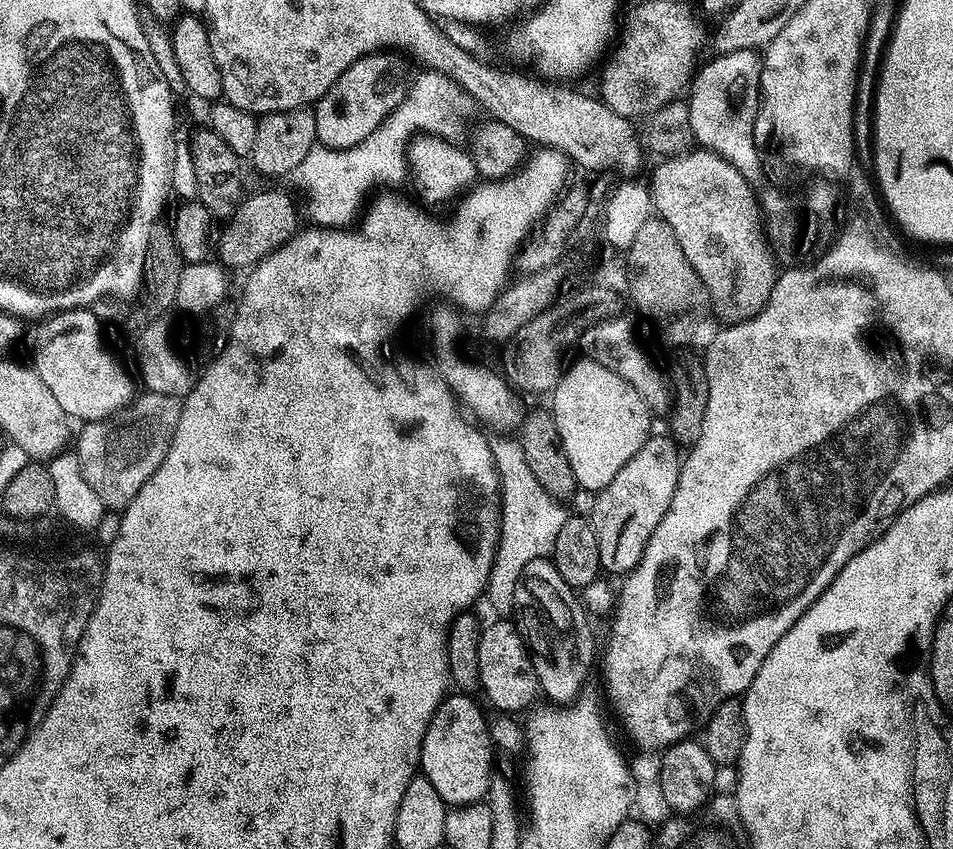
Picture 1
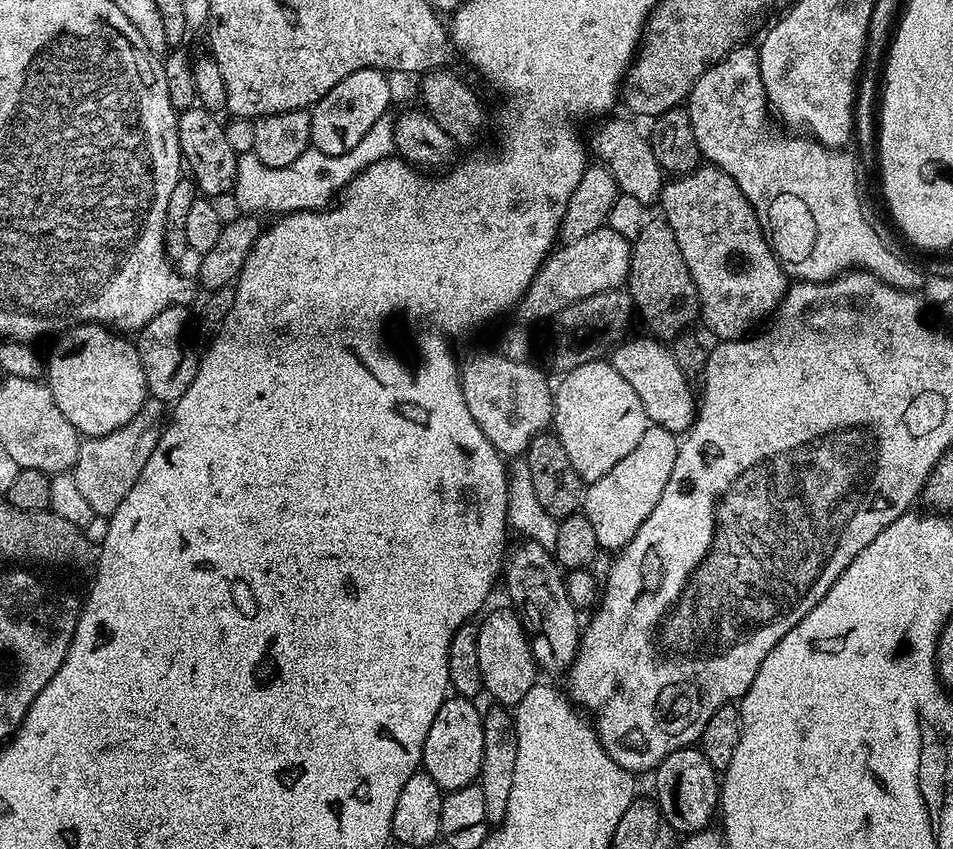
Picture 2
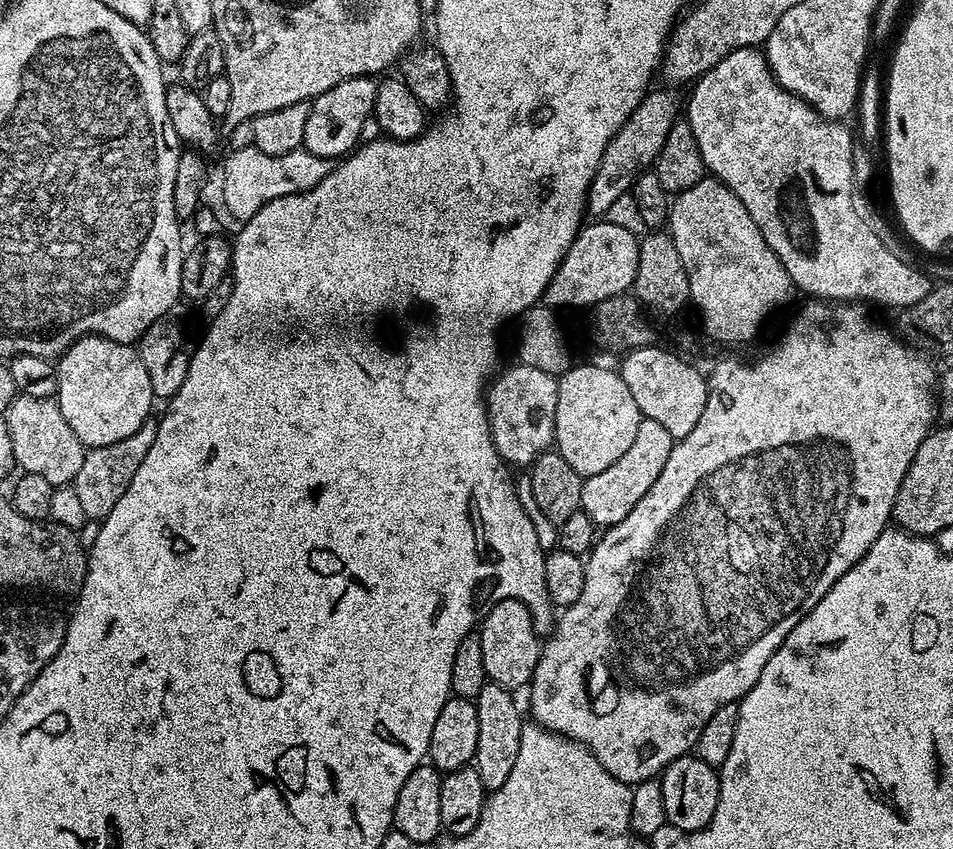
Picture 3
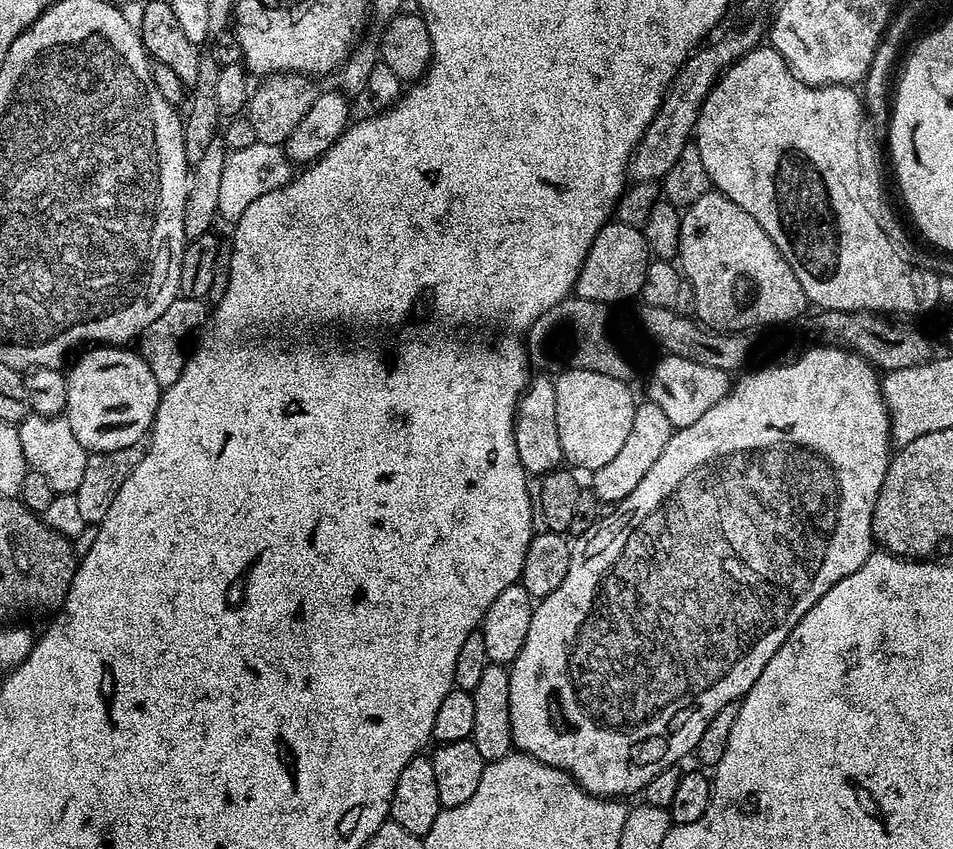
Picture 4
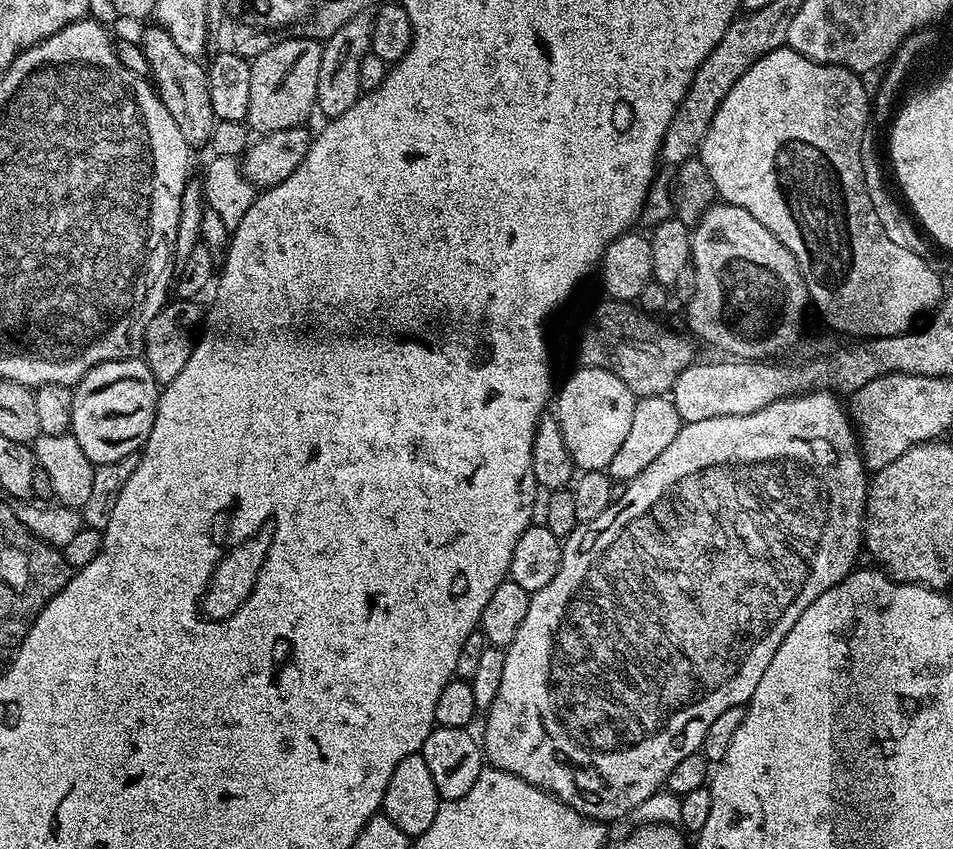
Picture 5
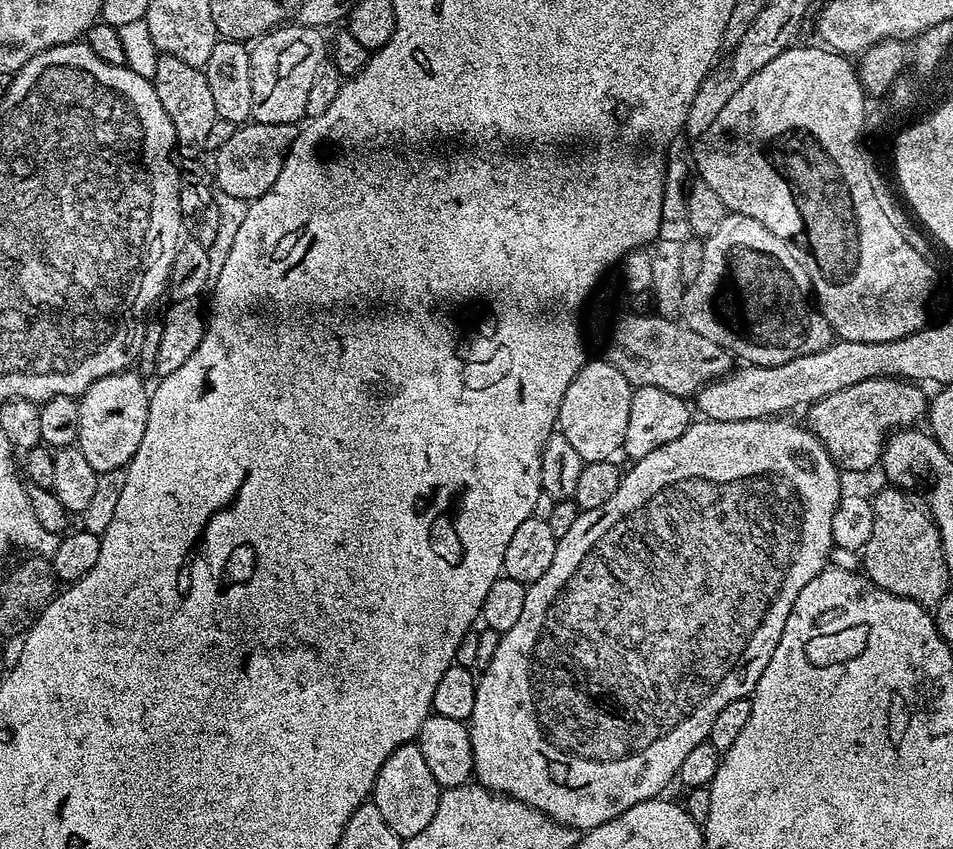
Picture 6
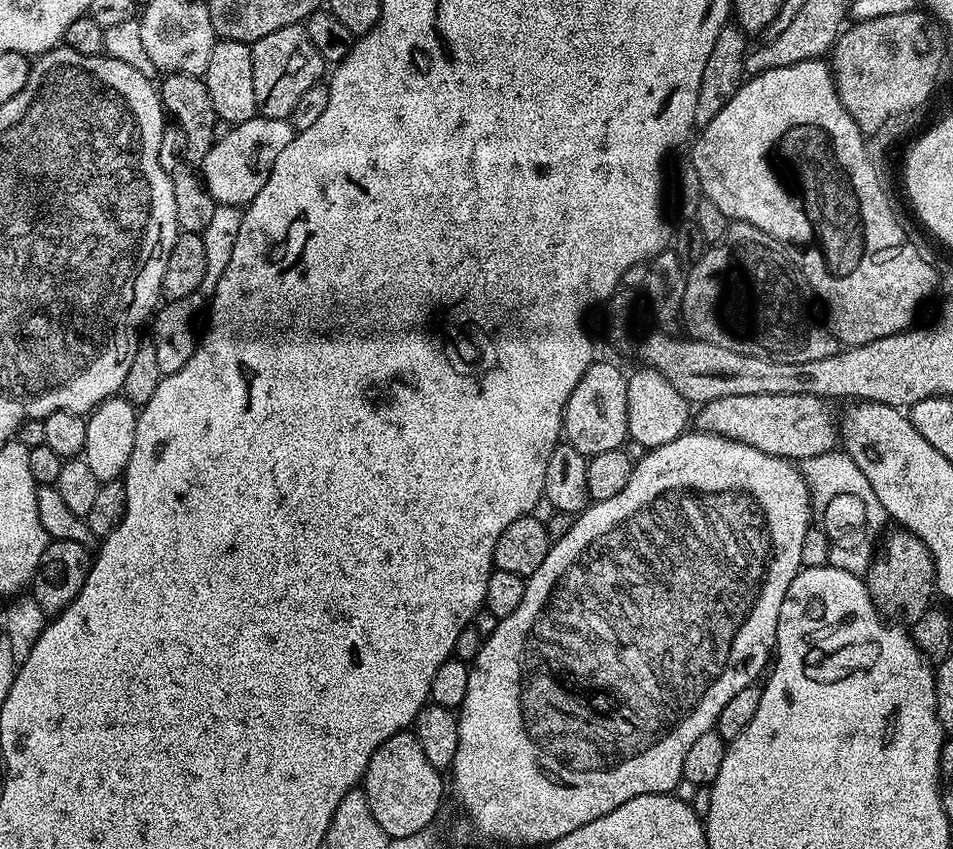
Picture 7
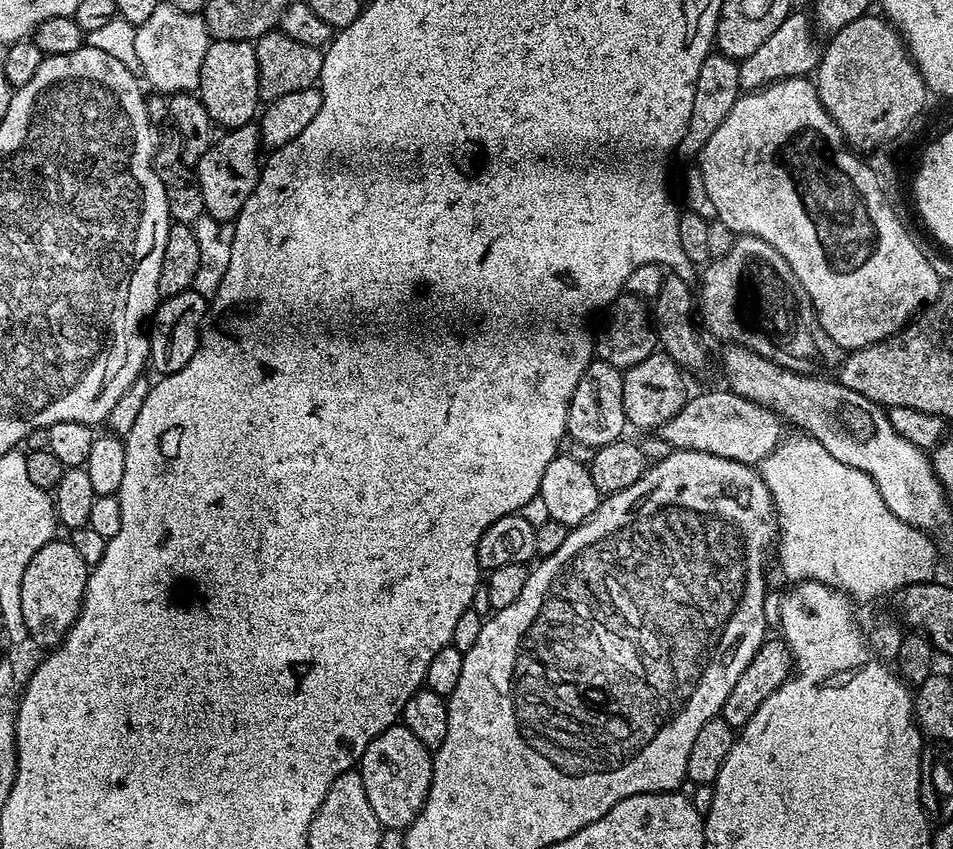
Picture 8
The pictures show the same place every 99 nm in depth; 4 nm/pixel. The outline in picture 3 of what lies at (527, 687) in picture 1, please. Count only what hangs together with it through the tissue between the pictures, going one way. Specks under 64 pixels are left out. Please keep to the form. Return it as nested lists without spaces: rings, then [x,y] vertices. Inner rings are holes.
[[[503,600],[485,612],[478,628],[482,642],[482,662],[489,681],[506,689],[517,690],[529,683],[532,672],[540,660],[541,637],[532,623],[532,611],[521,600]]]

